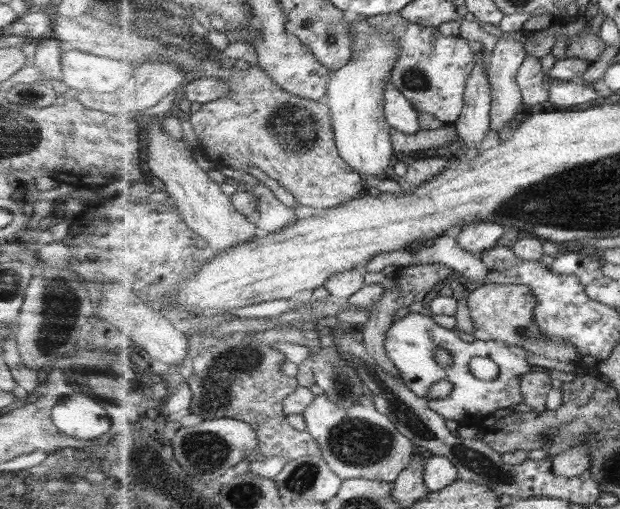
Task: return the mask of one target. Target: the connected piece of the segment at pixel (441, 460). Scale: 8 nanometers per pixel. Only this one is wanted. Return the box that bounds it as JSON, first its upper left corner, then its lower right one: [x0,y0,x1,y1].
[424,455,459,492]

